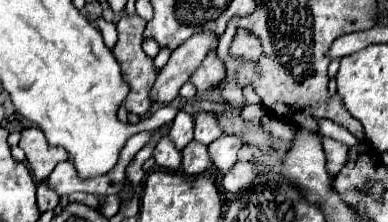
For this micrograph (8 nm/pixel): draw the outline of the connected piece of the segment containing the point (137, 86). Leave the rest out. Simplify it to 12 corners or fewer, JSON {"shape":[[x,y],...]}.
{"shape":[[122,16],[112,48],[130,84],[124,106],[146,116],[160,70],[142,50],[146,20]]}

